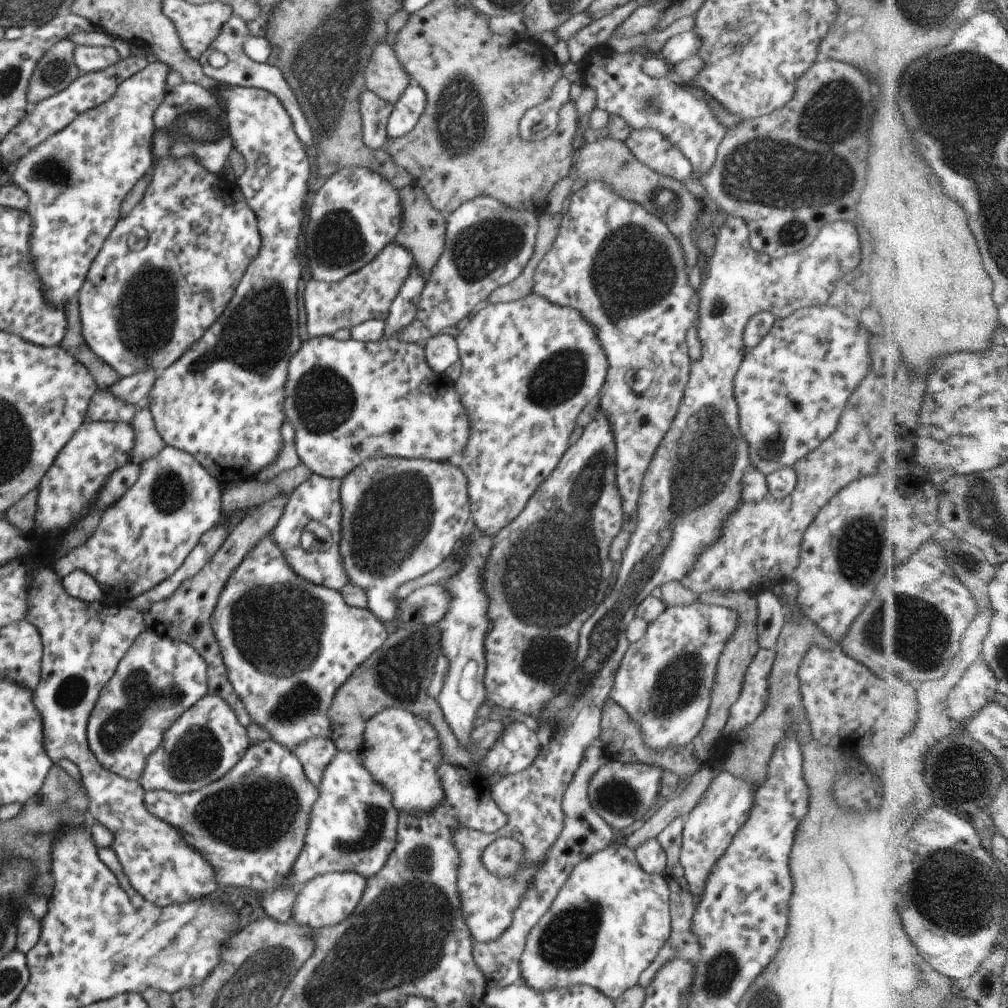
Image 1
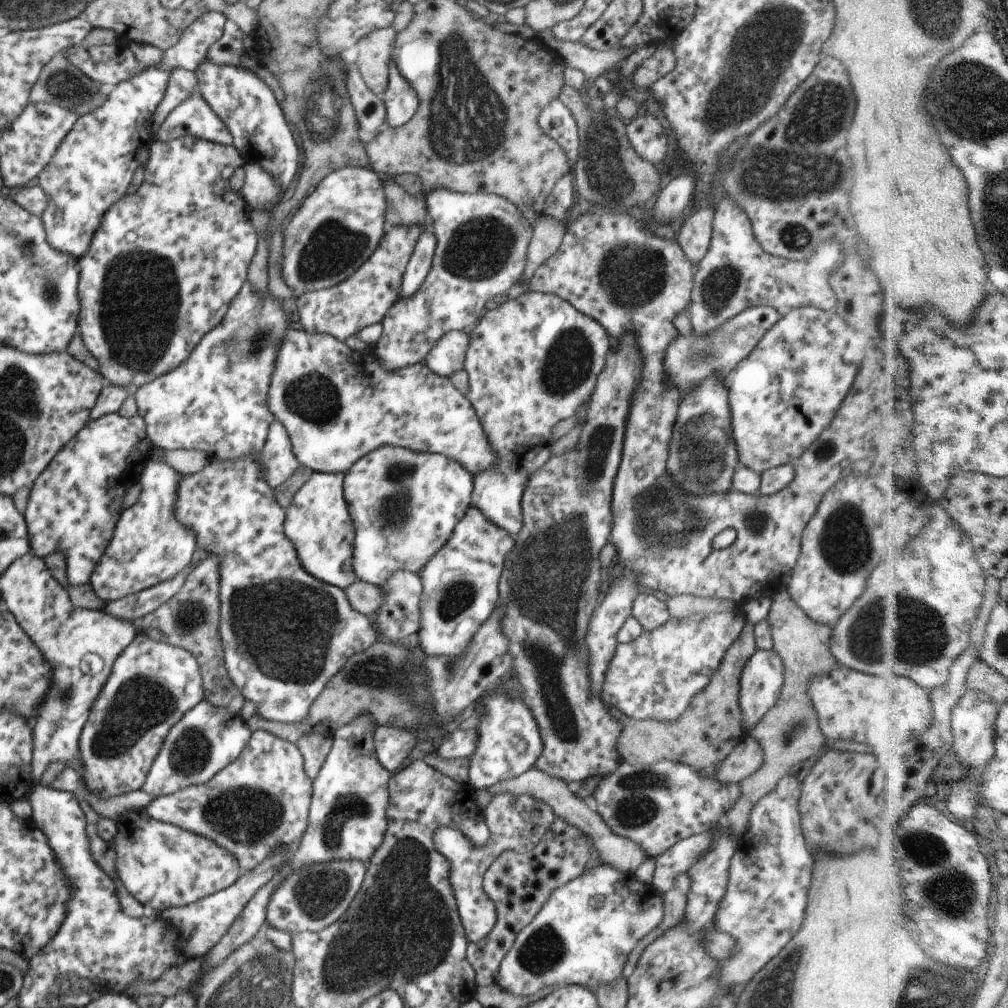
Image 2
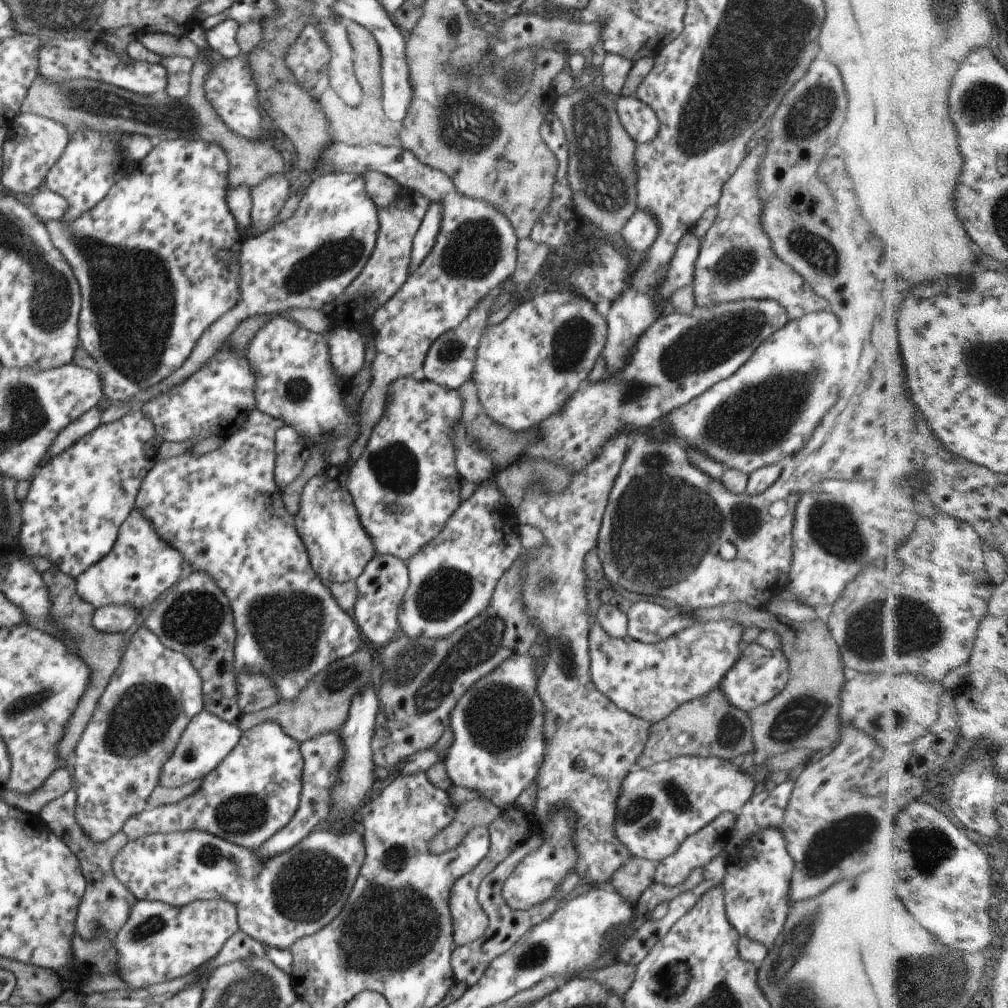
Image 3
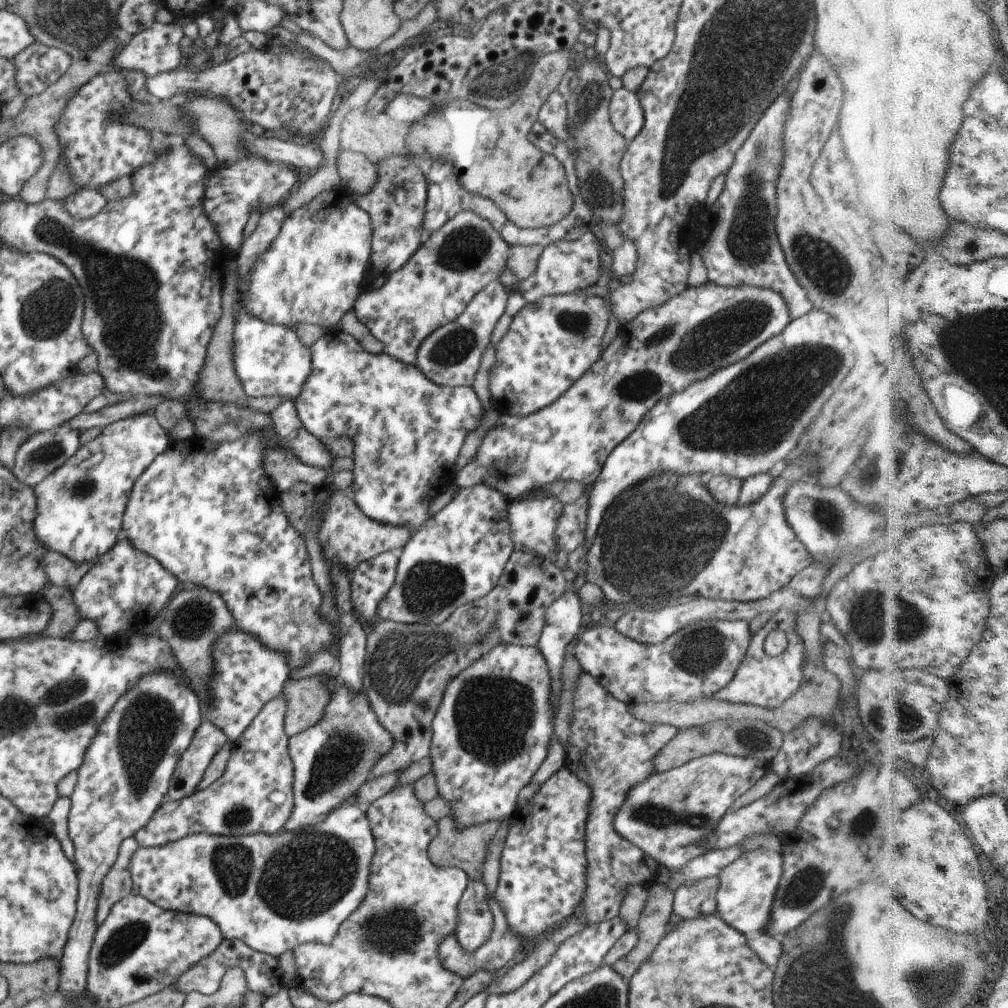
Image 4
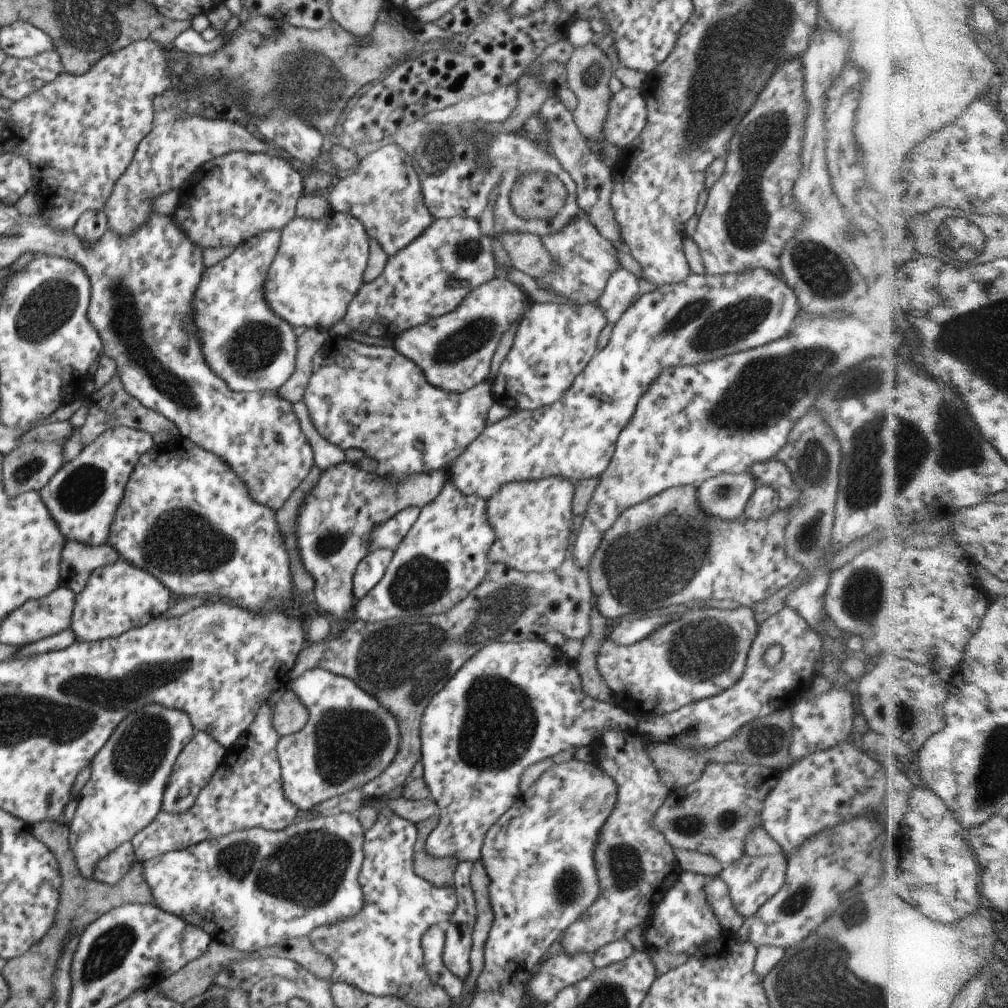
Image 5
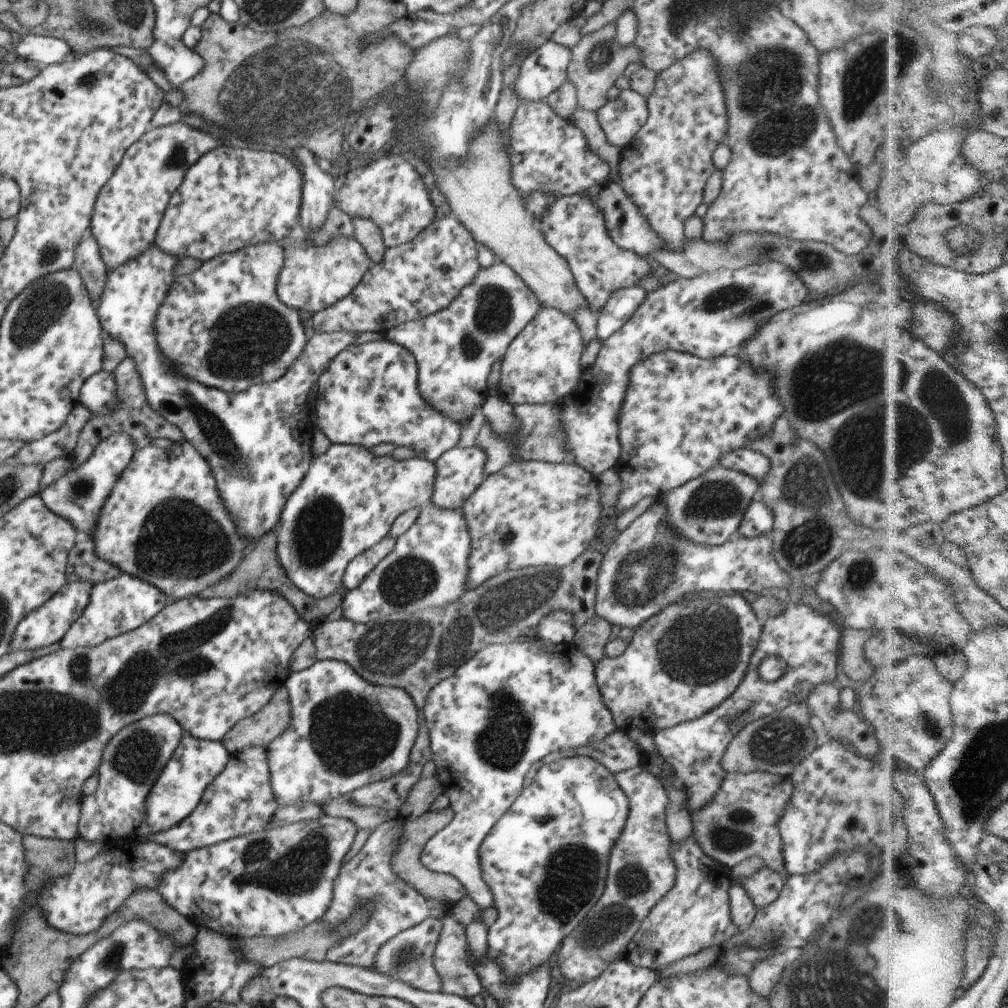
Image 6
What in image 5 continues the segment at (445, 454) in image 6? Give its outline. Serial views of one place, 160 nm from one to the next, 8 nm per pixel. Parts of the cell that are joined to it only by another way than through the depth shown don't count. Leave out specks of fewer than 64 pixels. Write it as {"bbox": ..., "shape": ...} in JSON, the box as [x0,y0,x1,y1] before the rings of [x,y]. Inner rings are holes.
{"bbox":[449,268,800,499],"shape":[[[754,268],[753,270],[739,271],[738,273],[727,273],[721,276],[710,275],[707,273],[689,273],[681,282],[669,283],[655,287],[650,292],[645,292],[639,299],[635,299],[627,310],[614,322],[608,342],[605,347],[597,351],[585,365],[585,368],[572,380],[569,388],[559,397],[559,400],[552,402],[549,406],[542,406],[532,411],[513,411],[509,416],[501,419],[492,425],[486,425],[484,429],[465,447],[465,450],[458,457],[453,457],[449,466],[449,482],[463,495],[473,495],[486,499],[494,493],[503,483],[511,481],[522,481],[552,477],[559,475],[573,482],[582,481],[588,478],[599,477],[607,468],[611,460],[618,432],[629,422],[634,411],[637,399],[640,394],[648,387],[648,384],[659,374],[659,371],[667,367],[694,365],[713,360],[725,355],[730,355],[739,351],[746,351],[755,347],[763,346],[768,342],[780,339],[789,334],[795,320],[800,316],[798,302],[795,293],[790,286],[779,276],[770,273],[768,270]]]}

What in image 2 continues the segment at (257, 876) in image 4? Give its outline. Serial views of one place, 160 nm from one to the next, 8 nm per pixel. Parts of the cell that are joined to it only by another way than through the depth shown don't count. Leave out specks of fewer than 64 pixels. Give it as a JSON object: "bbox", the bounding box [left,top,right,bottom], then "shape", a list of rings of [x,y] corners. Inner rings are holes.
{"bbox":[112,809,366,935],"shape":[[[143,809],[125,811],[115,824],[117,832],[112,841],[116,852],[114,871],[117,873],[118,880],[122,882],[125,890],[137,899],[137,902],[155,912],[182,907],[208,894],[226,889],[229,884],[238,879],[241,873],[235,857],[212,840],[178,826],[153,820],[144,813]],[[359,859],[331,860],[307,865],[304,870],[289,873],[275,885],[269,895],[264,914],[264,926],[294,935],[305,931],[317,932],[329,926],[347,910],[359,892],[366,864]]]}

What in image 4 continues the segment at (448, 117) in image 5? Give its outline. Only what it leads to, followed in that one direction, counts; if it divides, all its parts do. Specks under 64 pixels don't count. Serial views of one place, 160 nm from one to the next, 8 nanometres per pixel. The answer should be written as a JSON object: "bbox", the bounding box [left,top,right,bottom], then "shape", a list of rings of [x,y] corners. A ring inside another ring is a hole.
{"bbox":[384,92,432,125],"shape":[[[400,92],[386,104],[384,112],[396,122],[412,125],[431,112],[432,108],[431,101]]]}

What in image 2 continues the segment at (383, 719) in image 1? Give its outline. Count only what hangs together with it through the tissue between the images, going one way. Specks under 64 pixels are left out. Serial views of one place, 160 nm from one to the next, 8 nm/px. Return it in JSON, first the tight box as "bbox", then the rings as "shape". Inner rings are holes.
{"bbox":[373,726,415,773],"shape":[[[376,726],[373,735],[375,756],[379,764],[389,773],[396,772],[403,758],[409,758],[409,752],[414,749],[415,740],[409,731],[399,730],[395,726]]]}

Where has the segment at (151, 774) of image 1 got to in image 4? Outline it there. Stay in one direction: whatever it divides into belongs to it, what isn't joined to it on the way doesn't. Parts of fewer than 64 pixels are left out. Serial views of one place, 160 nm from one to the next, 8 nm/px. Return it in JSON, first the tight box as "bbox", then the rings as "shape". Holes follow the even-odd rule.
{"bbox":[166,720,227,801],"shape":[[[202,720],[173,769],[166,799],[178,801],[192,795],[217,749],[226,742],[227,737],[221,730],[212,722]]]}

